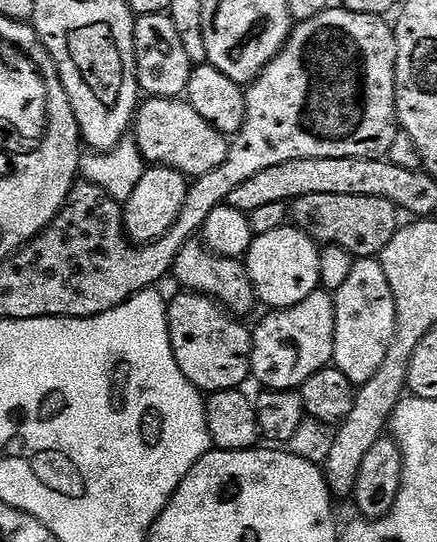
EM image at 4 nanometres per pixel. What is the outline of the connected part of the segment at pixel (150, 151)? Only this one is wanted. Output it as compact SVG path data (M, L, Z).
M185 98L143 99L132 125L132 135L138 141L142 159L154 166L174 168L187 178L209 177L226 160L227 137L200 118Z

